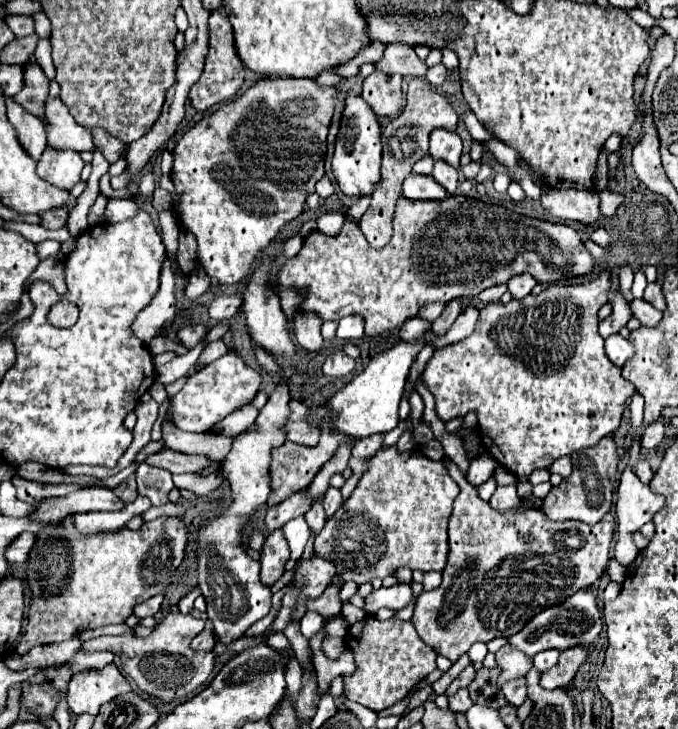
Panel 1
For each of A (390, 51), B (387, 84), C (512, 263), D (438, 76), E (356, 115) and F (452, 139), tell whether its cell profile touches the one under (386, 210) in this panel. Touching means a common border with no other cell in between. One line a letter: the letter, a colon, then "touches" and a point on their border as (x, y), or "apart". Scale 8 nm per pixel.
A: touches (416, 76)
B: touches (402, 106)
C: touches (390, 227)
D: touches (430, 84)
E: touches (380, 161)
F: touches (432, 130)

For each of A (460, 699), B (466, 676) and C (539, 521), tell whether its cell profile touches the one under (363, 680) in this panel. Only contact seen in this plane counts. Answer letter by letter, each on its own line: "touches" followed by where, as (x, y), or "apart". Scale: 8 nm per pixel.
A: apart
B: apart
C: touches (421, 638)

